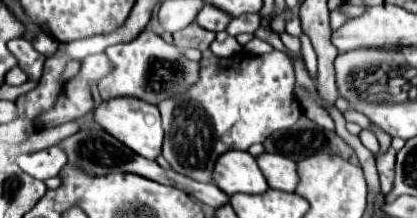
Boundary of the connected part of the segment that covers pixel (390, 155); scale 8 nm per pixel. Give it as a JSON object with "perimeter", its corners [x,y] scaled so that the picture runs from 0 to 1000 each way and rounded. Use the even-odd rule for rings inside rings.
{"perimeter":[[[945,679],[926,688],[921,706],[902,706],[902,771],[906,771],[906,798],[911,798],[921,890],[930,890],[930,872],[940,872],[945,743],[950,743],[950,688]]]}

